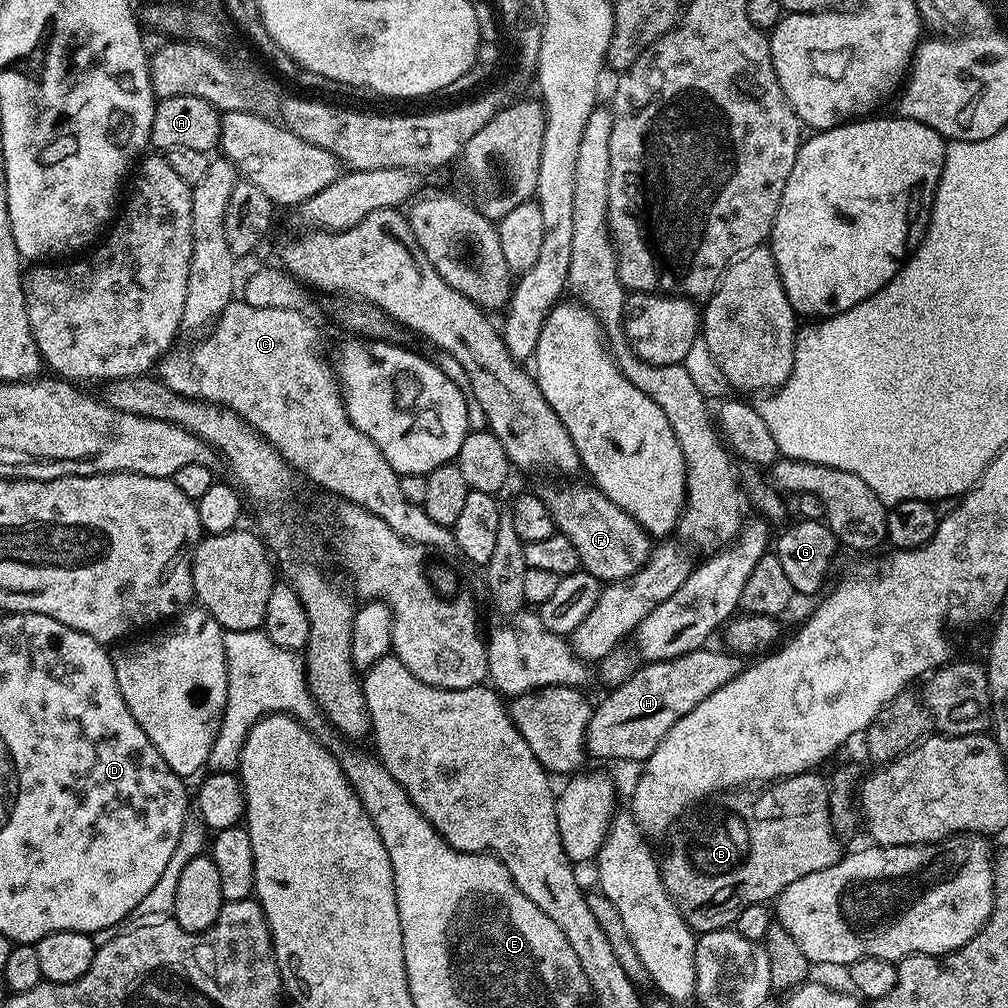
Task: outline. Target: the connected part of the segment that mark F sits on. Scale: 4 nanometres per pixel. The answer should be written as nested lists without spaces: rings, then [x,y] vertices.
[[[585,482],[577,488],[543,489],[542,495],[556,523],[557,533],[574,542],[581,569],[594,579],[611,582],[630,578],[651,556],[654,544],[644,527],[591,483]]]

